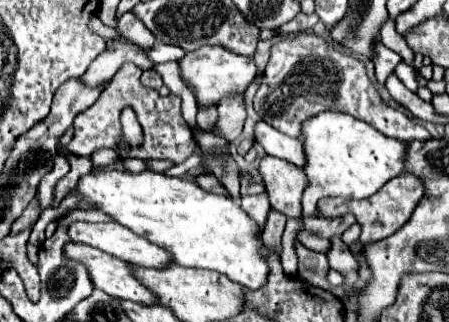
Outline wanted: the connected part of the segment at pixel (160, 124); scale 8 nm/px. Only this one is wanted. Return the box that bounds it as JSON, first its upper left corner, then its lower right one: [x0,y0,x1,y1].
[59,63,195,163]

